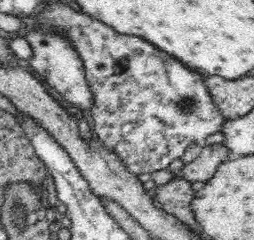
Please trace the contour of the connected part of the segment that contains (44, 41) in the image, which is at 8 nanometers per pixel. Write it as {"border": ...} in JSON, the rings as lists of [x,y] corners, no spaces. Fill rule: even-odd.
{"border":[[[30,31],[26,38],[33,47],[34,54],[29,60],[32,68],[42,76],[42,80],[54,87],[54,90],[59,92],[65,101],[75,104],[81,111],[84,110],[88,113],[93,97],[90,89],[86,87],[85,70],[82,61],[76,51],[72,49],[72,45],[66,43],[59,36],[43,35],[39,32]]]}

